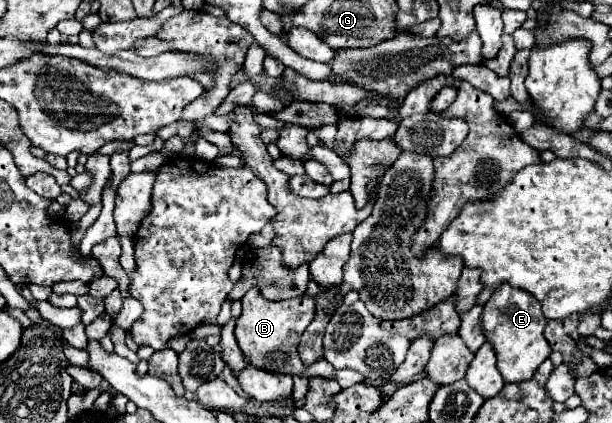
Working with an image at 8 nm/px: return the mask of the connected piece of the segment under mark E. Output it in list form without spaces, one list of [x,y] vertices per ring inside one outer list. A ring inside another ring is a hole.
[[[502,283],[490,301],[484,305],[482,313],[482,329],[486,339],[494,345],[498,357],[498,371],[506,383],[518,383],[532,379],[538,365],[548,359],[550,345],[544,337],[544,325],[548,319],[542,315],[542,303],[536,301],[528,291],[516,289],[508,283]]]

